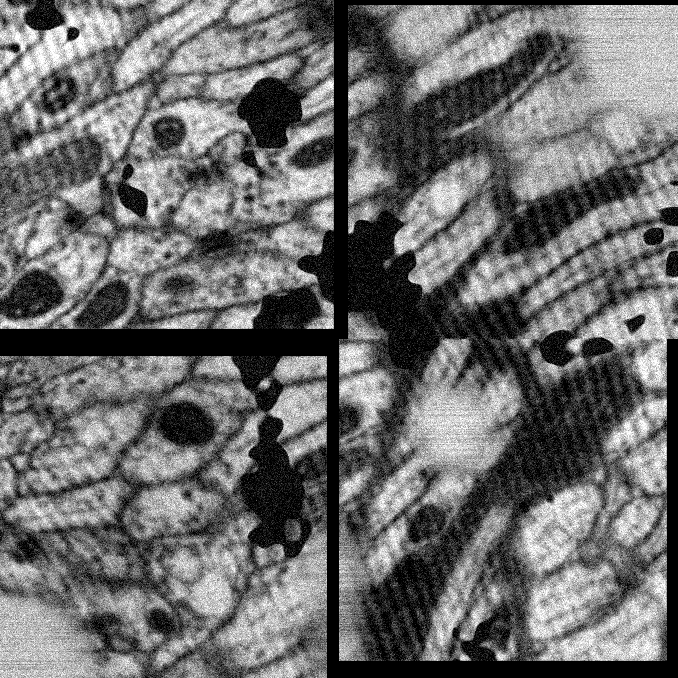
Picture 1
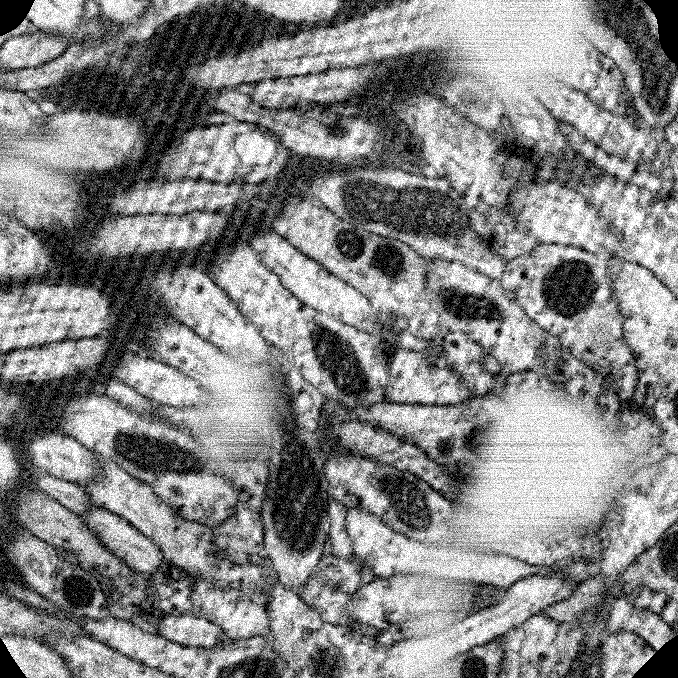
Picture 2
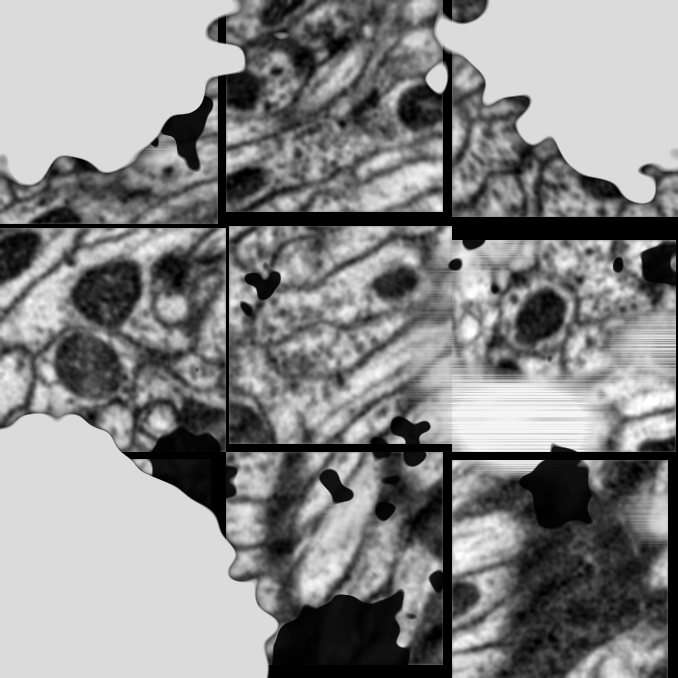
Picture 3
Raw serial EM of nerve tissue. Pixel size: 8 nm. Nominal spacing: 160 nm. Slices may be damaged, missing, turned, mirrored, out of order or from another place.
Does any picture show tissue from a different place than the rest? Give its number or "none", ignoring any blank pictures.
none

